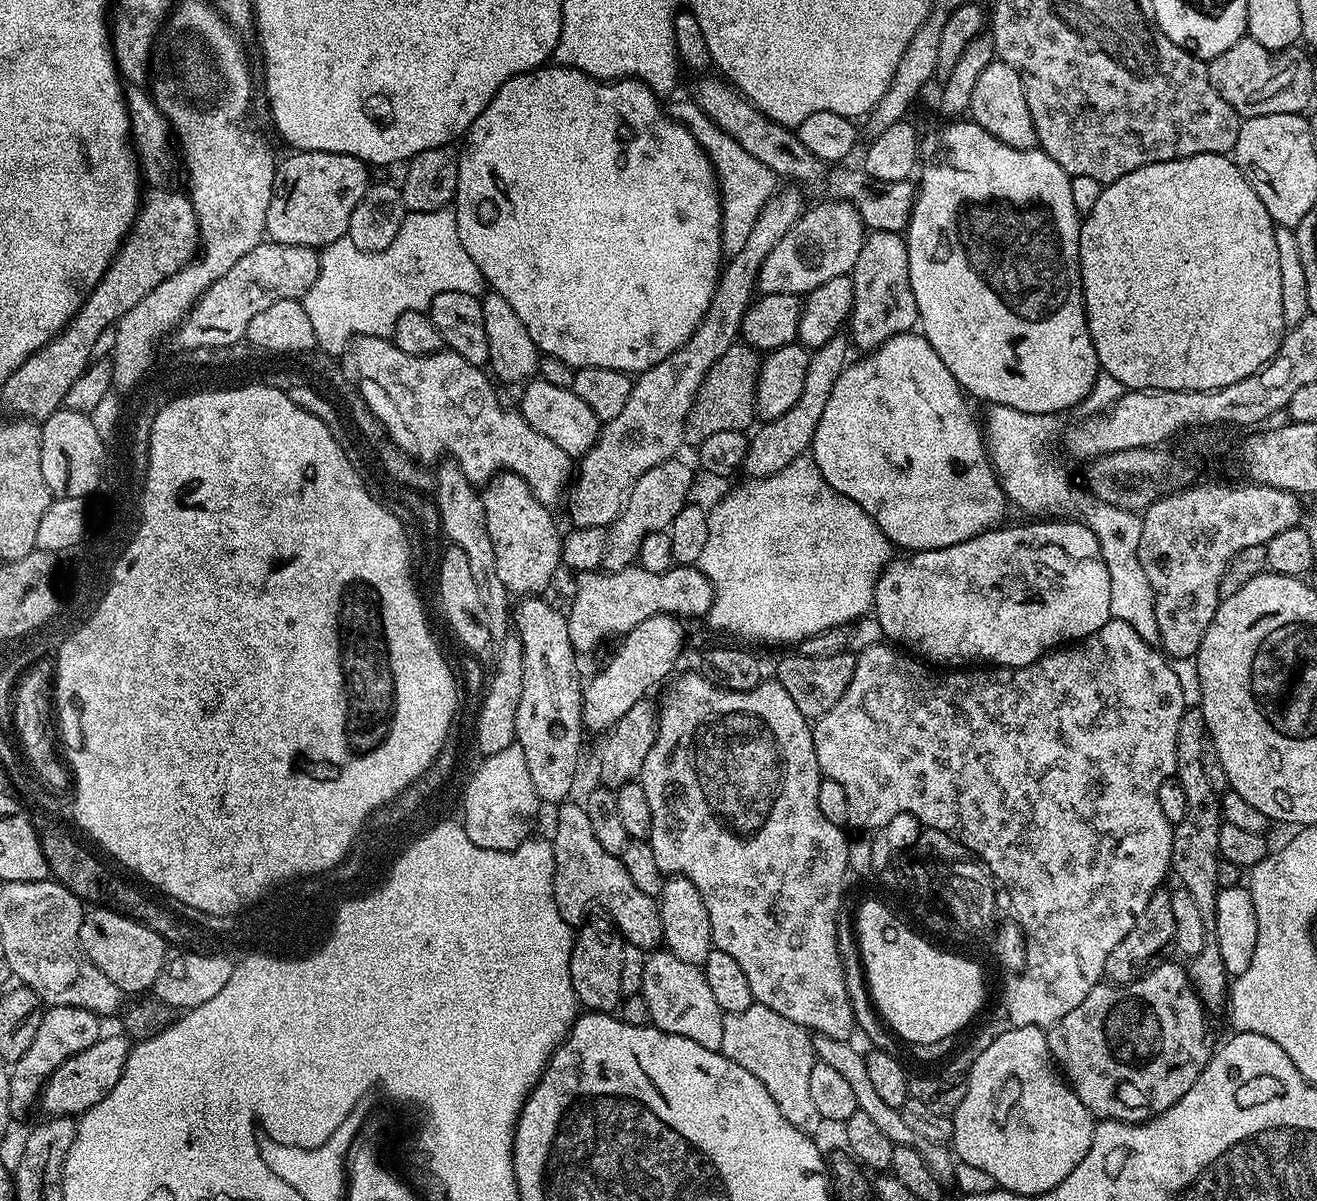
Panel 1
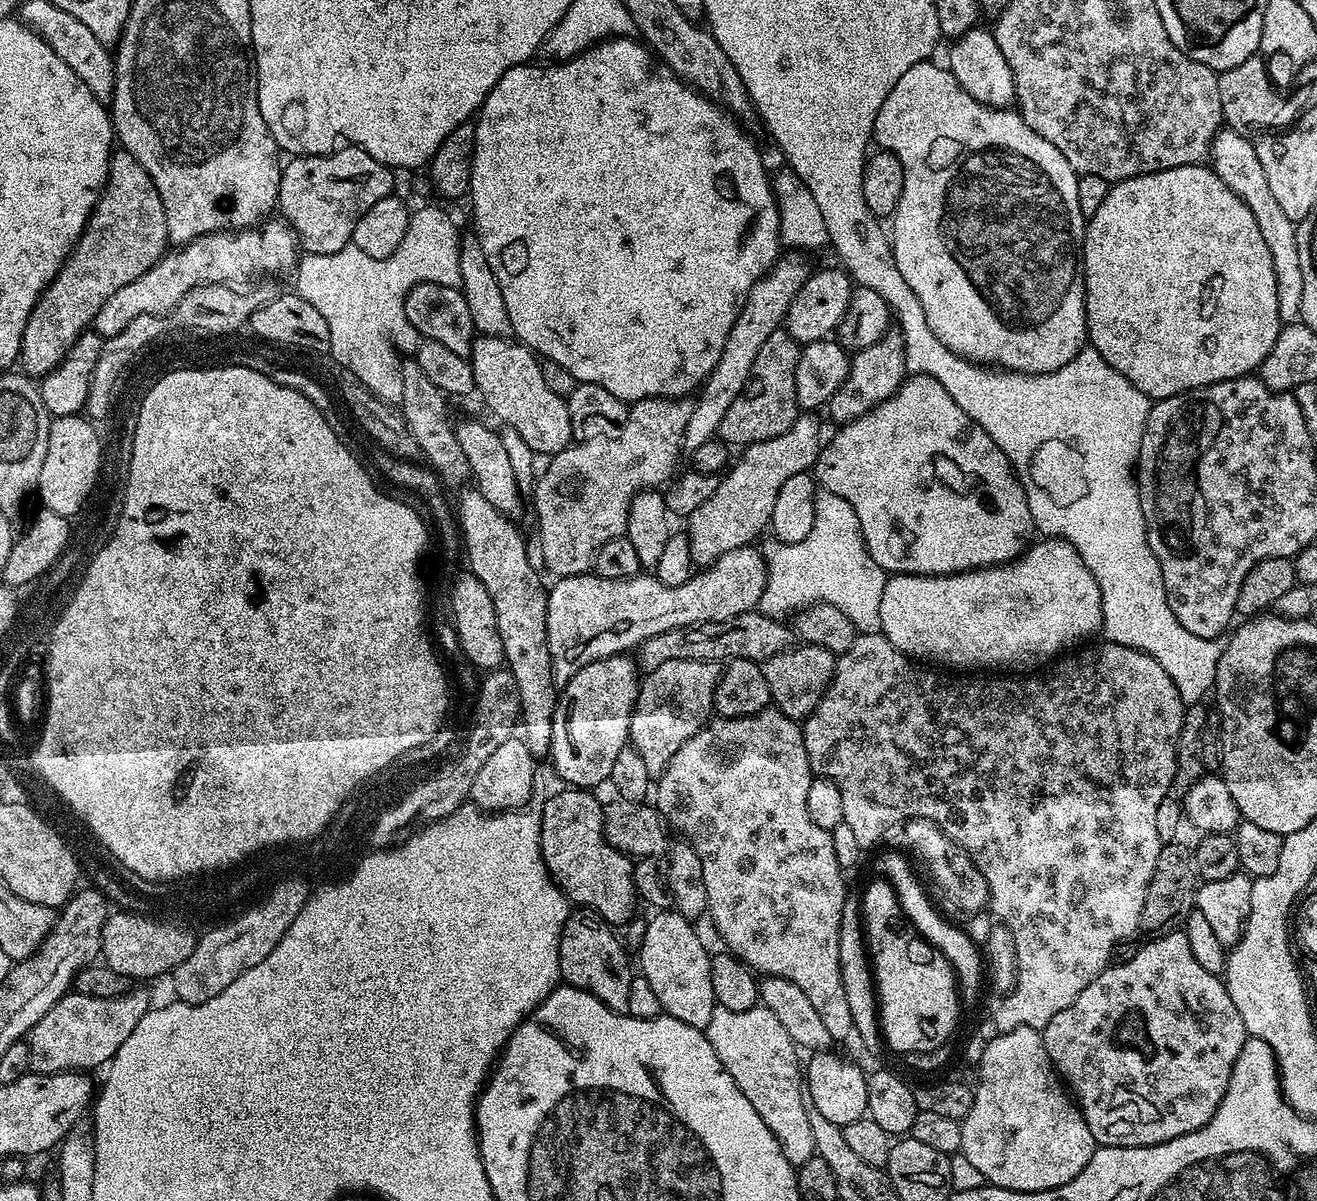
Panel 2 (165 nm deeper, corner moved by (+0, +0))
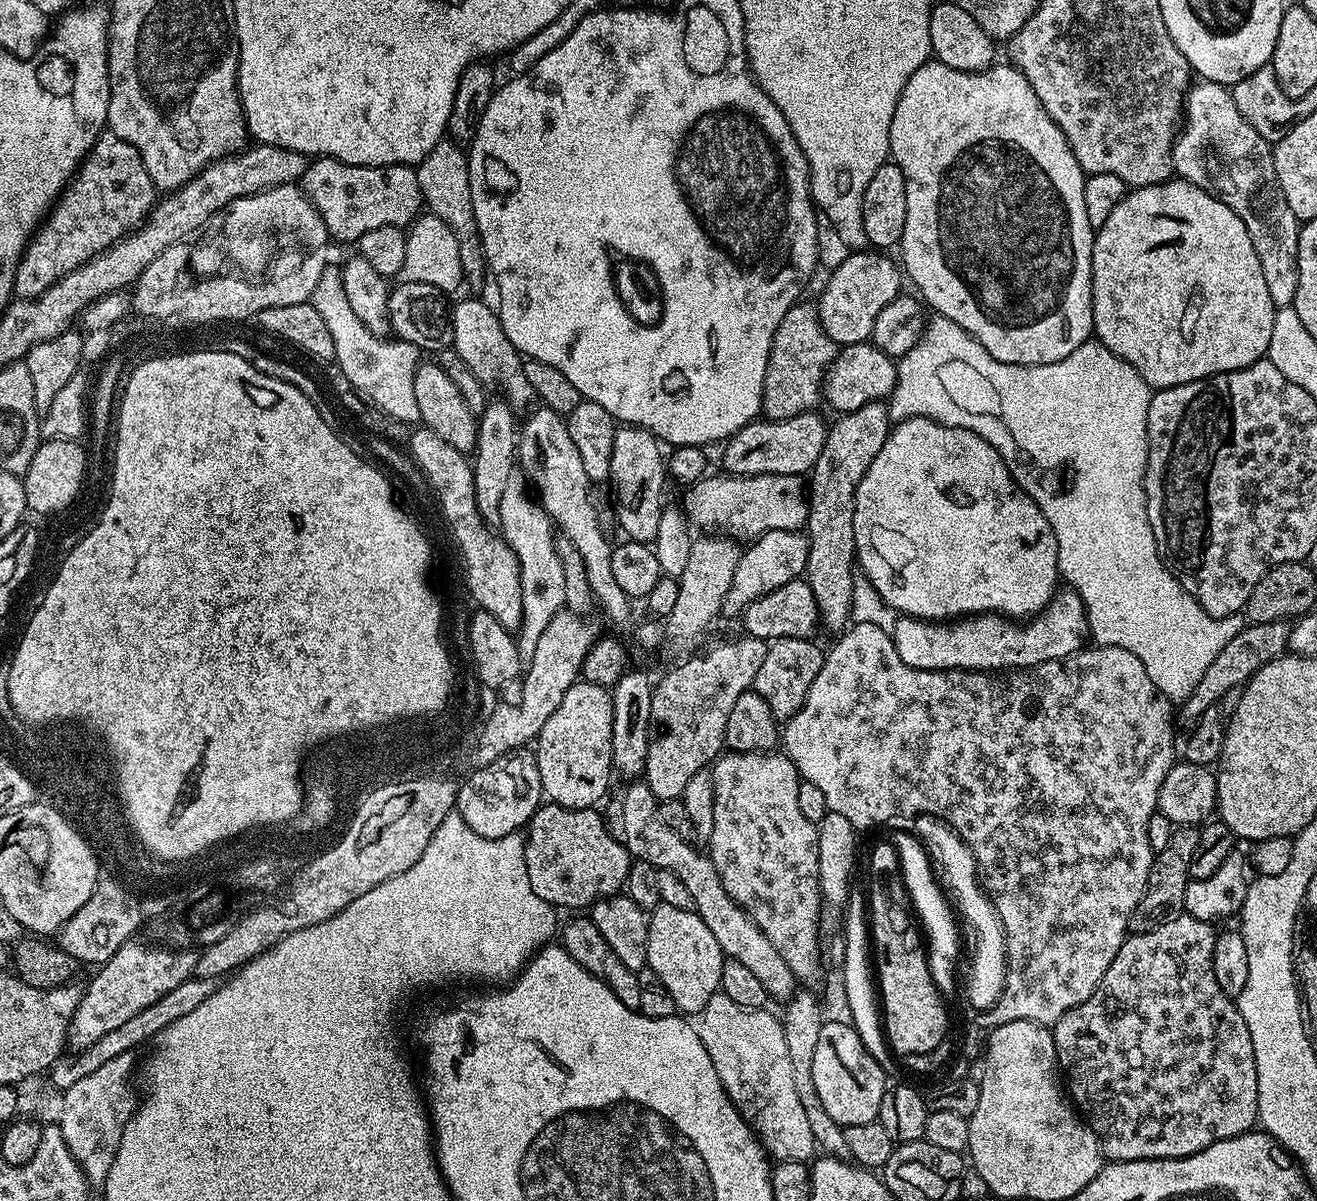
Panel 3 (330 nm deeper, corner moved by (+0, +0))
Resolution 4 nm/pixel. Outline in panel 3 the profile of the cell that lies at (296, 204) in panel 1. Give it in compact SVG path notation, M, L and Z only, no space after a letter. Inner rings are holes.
M316 158L311 161L302 181L304 192L310 198L310 202L318 210L318 214L322 218L322 222L326 222L326 230L329 237L333 241L336 240L352 240L358 242L362 238L362 234L366 234L370 230L378 230L378 226L394 226L395 228L407 229L421 215L424 196L420 193L418 186L418 178L416 177L415 167L406 164L391 164L390 166L354 166L353 164L343 164L341 160L333 160L331 158Z

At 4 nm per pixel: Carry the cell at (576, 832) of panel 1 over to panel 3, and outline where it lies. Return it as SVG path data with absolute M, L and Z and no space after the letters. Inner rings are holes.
M541 803L526 825L524 857L530 886L538 898L557 909L588 910L599 900L617 895L628 880L628 867L634 864L613 829L604 825L596 808L567 808Z

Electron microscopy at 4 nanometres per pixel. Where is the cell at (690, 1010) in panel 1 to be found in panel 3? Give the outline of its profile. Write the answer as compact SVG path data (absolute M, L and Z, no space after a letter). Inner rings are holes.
M661 903L655 907L651 909L648 918L647 967L652 968L658 978L662 978L666 990L670 990L670 998L674 998L681 1013L698 1014L706 1002L710 1002L710 998L714 998L714 994L720 991L725 954L718 946L714 933L695 910L678 910L678 906Z

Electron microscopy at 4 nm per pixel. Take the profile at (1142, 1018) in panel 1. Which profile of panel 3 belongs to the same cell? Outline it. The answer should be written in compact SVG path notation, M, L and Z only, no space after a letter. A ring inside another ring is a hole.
M1181 914L1154 930L1129 935L1118 954L1114 954L1114 962L1110 962L1106 974L1102 974L1102 982L1098 982L1094 994L1090 994L1086 1002L1074 1006L1074 1010L1062 1014L1060 1021L1051 1025L1056 1047L1056 1063L1066 1081L1067 1095L1092 1133L1100 1139L1100 1150L1109 1161L1186 1158L1190 1154L1206 1150L1206 1146L1216 1140L1229 1140L1257 1127L1258 1070L1254 1062L1254 1042L1250 1042L1250 1030L1236 1008L1235 999L1222 994L1222 986L1218 986L1218 978L1214 978L1214 942L1218 932L1212 928L1215 927L1207 920Z

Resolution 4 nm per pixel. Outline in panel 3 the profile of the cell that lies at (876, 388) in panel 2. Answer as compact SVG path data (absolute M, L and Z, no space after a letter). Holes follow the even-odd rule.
M875 400L874 402L870 402L866 406L862 406L858 410L854 410L853 412L845 412L843 414L837 415L835 417L836 421L831 421L830 427L828 429L828 433L826 434L826 442L822 446L822 454L818 454L818 462L815 464L815 466L812 468L810 473L810 479L807 481L806 484L806 491L808 493L808 523L806 525L806 535L808 538L808 566L806 569L806 579L808 581L808 585L810 586L810 590L814 592L814 602L818 602L818 610L820 611L820 623L823 625L823 627L826 629L829 628L830 631L833 632L833 634L839 634L845 629L849 627L850 624L850 617L852 614L852 588L856 585L857 577L855 575L852 576L852 568L854 572L854 565L856 564L856 543L854 542L854 510L856 509L856 491L858 490L858 482L862 482L862 478L866 474L866 470L870 470L870 462L874 462L874 458L878 458L878 450L882 450L882 446L886 442L886 438L888 437L889 431L890 431L890 421L888 419L888 405L887 403L881 402L879 400Z

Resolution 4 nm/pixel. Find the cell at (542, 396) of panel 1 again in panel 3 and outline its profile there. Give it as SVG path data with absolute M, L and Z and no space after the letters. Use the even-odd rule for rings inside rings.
M460 300L451 305L452 313L452 343L458 358L474 370L474 378L478 378L486 386L497 384L501 388L503 399L512 405L513 409L527 409L533 403L534 397L530 382L526 382L524 360L515 346L506 338L502 330L502 322L497 309L480 300Z

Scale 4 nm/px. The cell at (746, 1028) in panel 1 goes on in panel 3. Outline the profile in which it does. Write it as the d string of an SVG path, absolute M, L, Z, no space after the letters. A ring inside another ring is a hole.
M719 991L698 1013L698 1031L730 1102L752 1127L769 1157L776 1162L808 1162L817 1155L818 1145L794 1087L794 1070L790 1067L781 1017L768 1011L767 1007L738 1006Z

